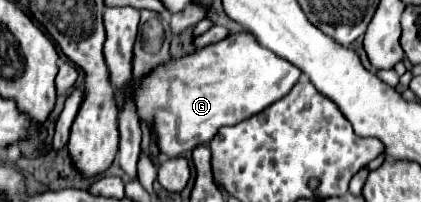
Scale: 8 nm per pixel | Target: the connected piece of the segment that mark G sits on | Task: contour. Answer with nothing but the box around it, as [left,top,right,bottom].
[136,30,302,158]

